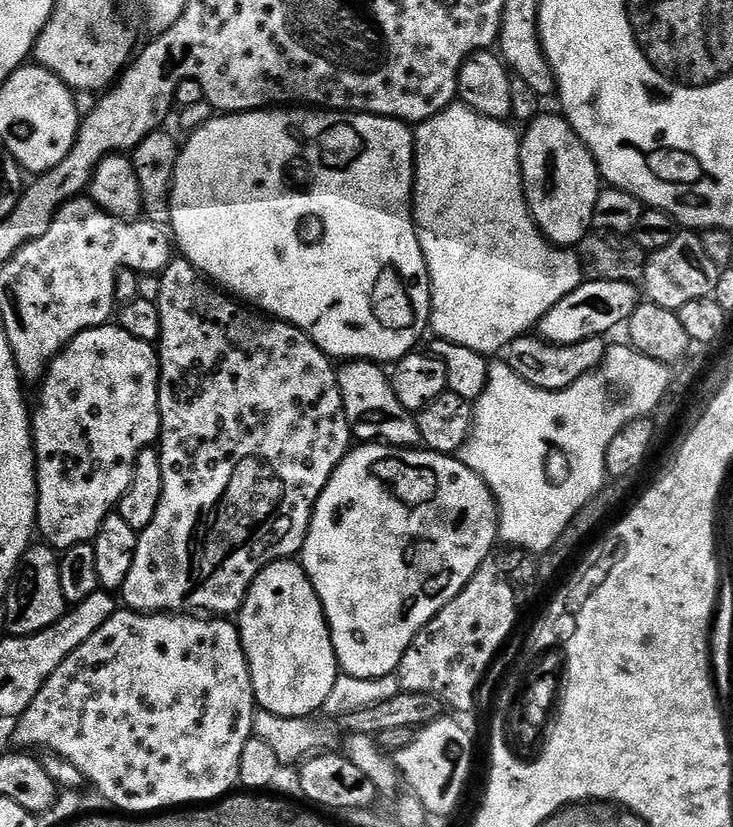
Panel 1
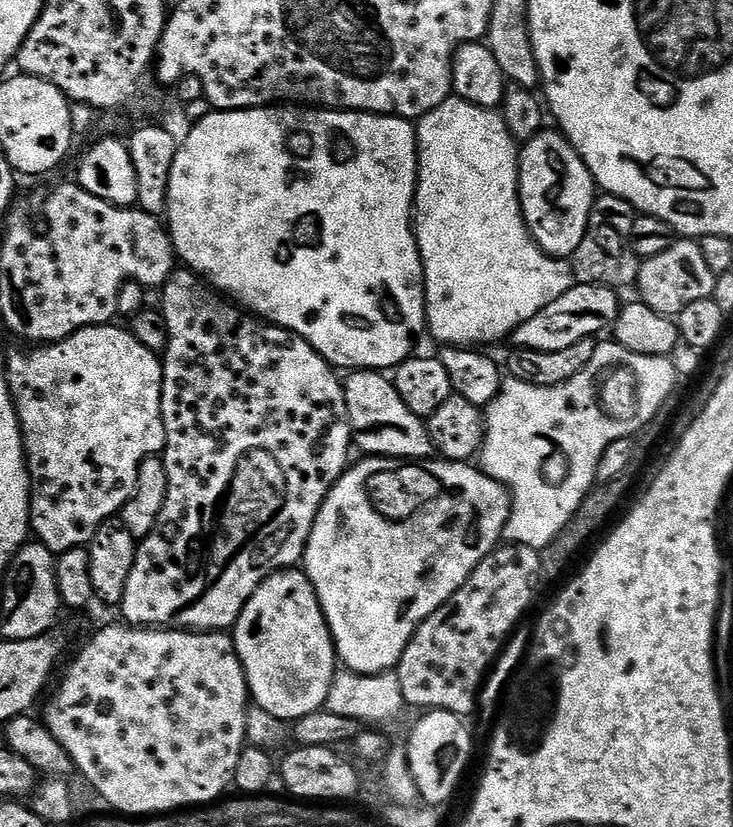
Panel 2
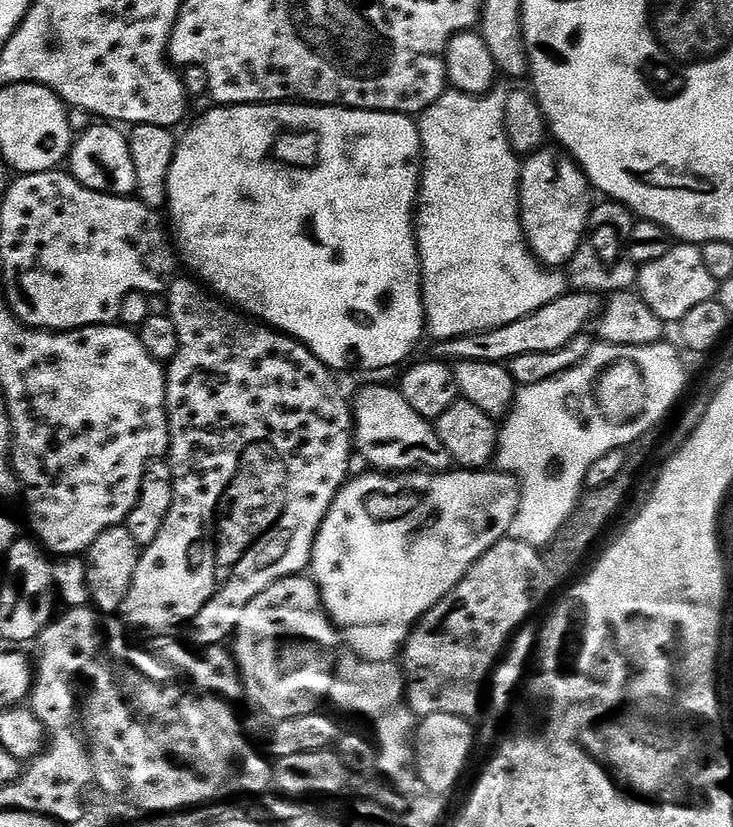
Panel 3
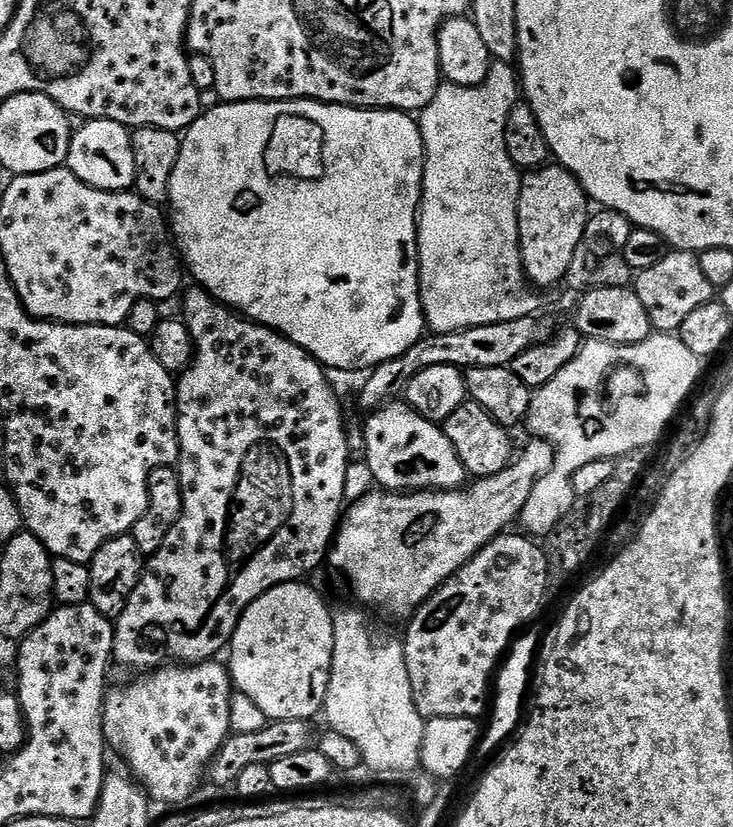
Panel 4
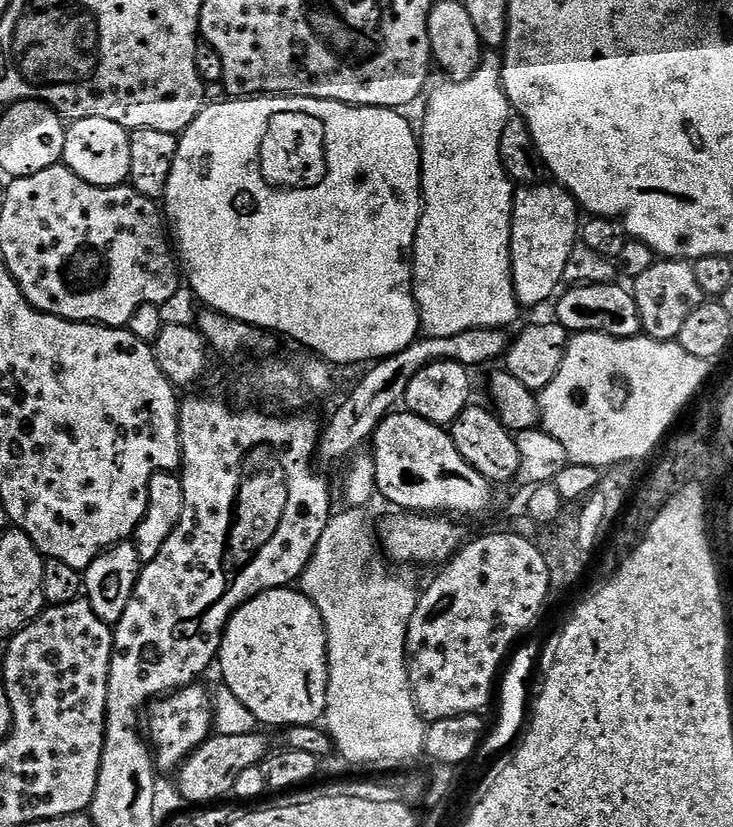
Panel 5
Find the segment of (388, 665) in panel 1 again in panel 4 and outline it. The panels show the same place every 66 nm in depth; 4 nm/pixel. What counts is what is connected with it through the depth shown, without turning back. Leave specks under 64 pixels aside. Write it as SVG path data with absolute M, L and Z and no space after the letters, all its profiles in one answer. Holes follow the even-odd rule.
M532 438L529 441L524 453L521 456L519 453L506 470L493 476L481 476L463 490L375 490L376 492L354 501L353 504L351 501L338 524L326 559L348 579L349 586L356 591L357 598L361 600L359 603L373 604L376 608L389 608L390 611L407 617L429 600L440 587L453 579L456 571L466 566L466 562L470 562L470 558L474 558L478 550L485 548L493 538L505 530L511 529L508 527L512 523L515 525L520 519L520 511L526 506L526 498L530 498L530 490L541 476L552 471L556 461L556 452L552 449L551 440Z

